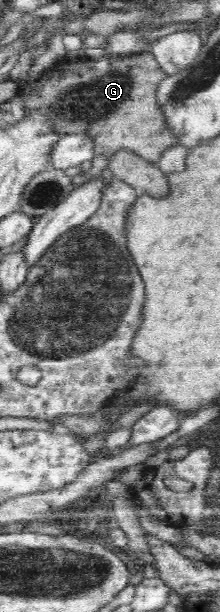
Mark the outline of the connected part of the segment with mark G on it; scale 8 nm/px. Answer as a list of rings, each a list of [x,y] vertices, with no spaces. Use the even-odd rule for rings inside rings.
[[[151,52],[143,54],[135,54],[130,57],[113,57],[110,55],[100,57],[100,59],[90,59],[87,56],[84,56],[77,62],[74,62],[70,65],[62,63],[58,64],[55,62],[48,69],[44,70],[41,74],[42,77],[39,80],[29,84],[22,85],[16,96],[20,96],[21,99],[25,99],[25,114],[32,115],[32,113],[43,113],[46,115],[48,124],[52,124],[52,132],[62,132],[63,135],[78,135],[80,133],[83,136],[90,137],[93,143],[95,144],[95,156],[103,156],[107,161],[110,156],[114,153],[118,153],[120,149],[128,149],[133,153],[136,153],[138,156],[144,158],[148,162],[157,163],[158,158],[170,147],[176,146],[179,144],[179,139],[175,137],[175,133],[170,130],[168,126],[168,121],[166,115],[164,114],[163,108],[160,106],[157,92],[159,86],[163,79],[166,79],[168,76],[160,67],[160,64],[155,60],[154,55]]]

